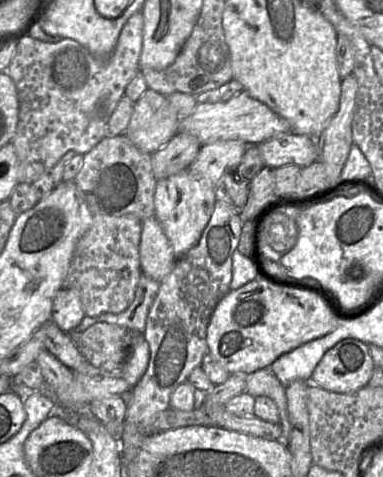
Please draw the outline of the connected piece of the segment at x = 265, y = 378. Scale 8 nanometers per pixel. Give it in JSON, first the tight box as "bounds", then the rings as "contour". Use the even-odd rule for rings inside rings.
{"bounds":[245,368,291,447],"contour":[[[269,368],[257,370],[245,377],[245,392],[251,394],[253,397],[266,396],[275,402],[280,416],[279,424],[282,431],[281,439],[277,441],[283,441],[288,447],[291,426],[287,412],[285,387]]]}

